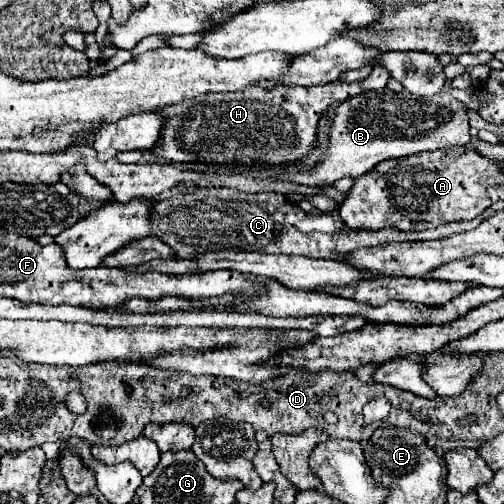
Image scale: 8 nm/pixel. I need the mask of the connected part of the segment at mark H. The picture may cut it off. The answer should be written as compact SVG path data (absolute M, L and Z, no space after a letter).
M375 66L371 76L367 80L361 80L361 82L331 82L331 84L317 84L317 86L311 86L311 88L303 88L303 86L275 86L273 90L263 90L263 88L245 88L245 92L221 92L217 96L203 96L201 100L185 100L185 104L173 104L173 108L165 108L165 112L161 112L167 122L165 122L165 132L161 134L161 140L157 142L157 146L153 148L157 152L159 158L163 158L165 162L219 162L219 164L241 164L241 166L249 166L253 162L257 164L283 164L283 162L293 162L293 160L301 160L307 156L309 148L313 146L315 142L315 128L317 128L317 120L319 116L333 104L333 102L341 102L341 100L347 100L351 96L357 96L361 92L367 92L367 90L383 90L387 86L387 82L391 80L391 74L387 68L383 66Z

